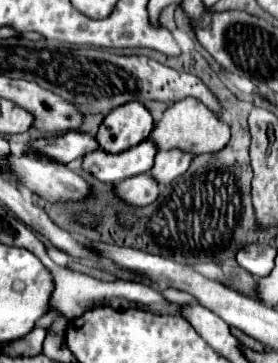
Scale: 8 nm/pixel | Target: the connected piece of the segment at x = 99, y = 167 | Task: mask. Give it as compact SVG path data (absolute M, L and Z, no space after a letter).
M146 139L136 147L122 151L118 155L108 155L106 151L98 149L84 157L82 169L92 173L96 179L104 183L118 183L132 175L140 175L154 167L154 157L158 153L156 143Z

